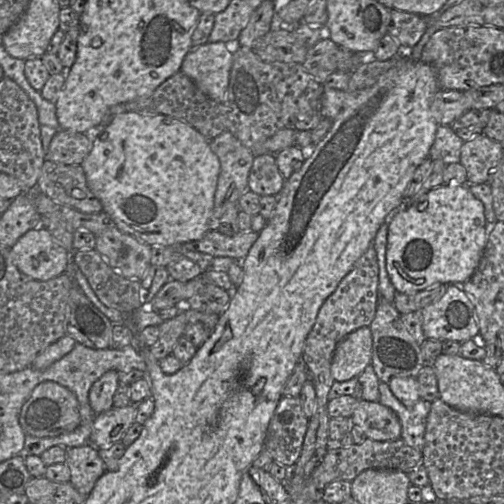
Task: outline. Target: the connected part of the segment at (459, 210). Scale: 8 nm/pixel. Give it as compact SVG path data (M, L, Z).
M442 184L429 192L416 199L412 204L408 205L408 200L404 201L401 205L394 208L387 216L386 223L388 223L388 234L387 234L387 249L386 249L386 269L389 274L391 283L397 292L404 294L414 294L416 292L425 290L434 284L443 285L462 285L468 281L475 273L483 251L487 243L487 232L486 232L486 219L484 215L484 205L477 199L469 189L467 184L460 185L447 185Z

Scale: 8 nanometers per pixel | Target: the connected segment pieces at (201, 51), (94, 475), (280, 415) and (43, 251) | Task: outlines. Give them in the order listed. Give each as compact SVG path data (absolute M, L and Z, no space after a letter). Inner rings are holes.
M224 42L205 43L192 48L180 70L209 98L224 102L233 63L232 46Z
M85 445L66 450L70 482L81 494L88 496L97 480L107 471L98 452L100 449Z
M300 396L282 397L269 423L265 450L272 459L287 468L301 455L309 420L303 411Z
M43 227L27 231L10 248L10 253L19 271L38 281L66 273L72 254Z

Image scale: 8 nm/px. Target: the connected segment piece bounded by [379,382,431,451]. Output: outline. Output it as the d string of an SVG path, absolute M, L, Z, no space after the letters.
M388 383L379 384L379 403L392 409L401 422L401 439L410 447L422 451L431 402L419 399L413 407L404 406L392 393Z

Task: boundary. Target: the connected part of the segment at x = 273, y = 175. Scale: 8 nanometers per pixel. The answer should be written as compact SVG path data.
M264 153L254 157L248 178L250 190L260 196L278 196L284 183L285 179L278 168L273 154Z

